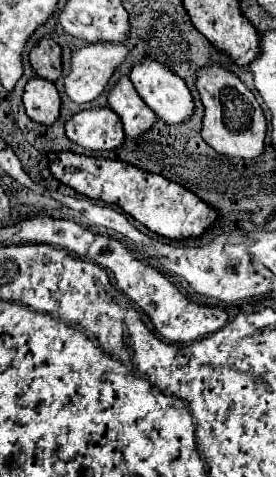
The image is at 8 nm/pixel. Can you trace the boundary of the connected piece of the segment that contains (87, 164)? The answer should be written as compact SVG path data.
M53 152L47 154L49 158L49 170L51 174L77 190L79 194L85 194L95 200L103 200L107 204L117 204L127 214L131 214L137 222L147 226L151 232L171 238L171 240L183 240L183 238L197 238L207 228L219 222L219 212L213 206L207 206L197 194L185 190L181 184L169 182L167 178L145 172L141 168L129 166L121 160L107 160L107 158L91 158L83 154L73 152Z

